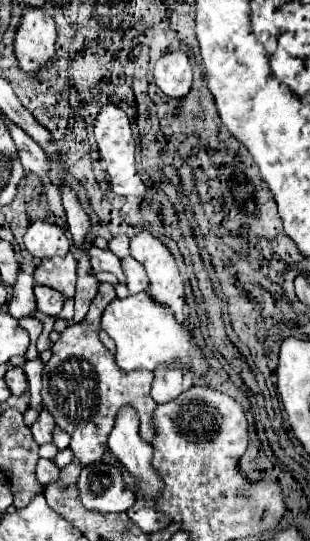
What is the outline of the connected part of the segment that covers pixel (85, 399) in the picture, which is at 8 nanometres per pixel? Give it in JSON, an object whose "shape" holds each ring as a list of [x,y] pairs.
{"shape":[[[100,284],[98,296],[92,300],[86,318],[80,324],[72,324],[62,332],[62,338],[52,346],[52,358],[44,366],[42,374],[42,398],[48,412],[54,416],[56,426],[66,430],[72,436],[70,448],[74,456],[86,466],[102,460],[108,448],[108,436],[116,424],[116,416],[122,408],[130,406],[138,412],[140,418],[140,438],[152,442],[156,436],[154,410],[156,402],[150,396],[150,386],[154,374],[146,370],[136,370],[132,374],[120,372],[112,354],[100,342],[100,318],[106,306],[116,298],[112,284]]]}

